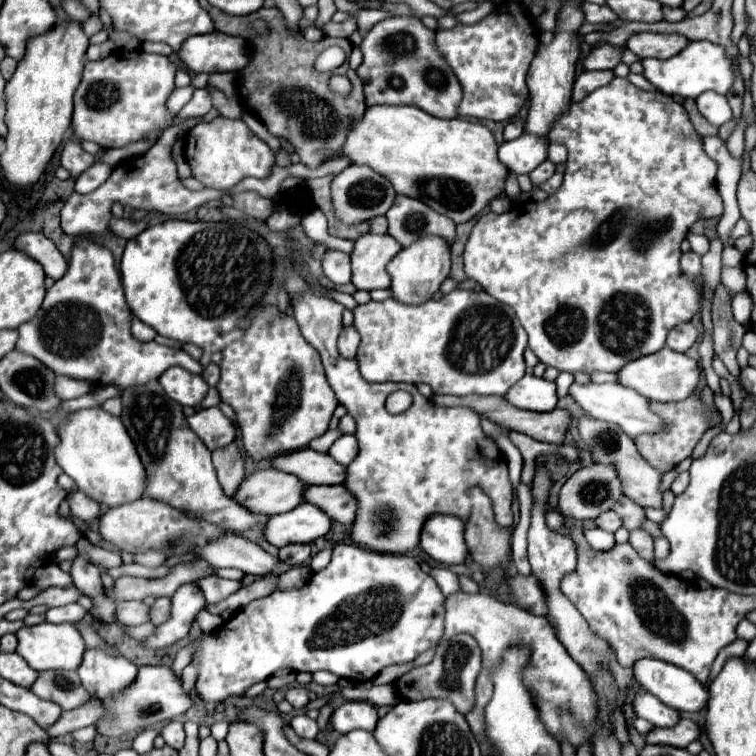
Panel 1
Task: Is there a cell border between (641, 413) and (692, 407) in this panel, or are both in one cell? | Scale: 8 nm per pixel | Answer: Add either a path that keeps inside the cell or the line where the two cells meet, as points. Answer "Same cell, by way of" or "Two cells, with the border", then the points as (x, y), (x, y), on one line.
Two cells, with the border (635, 440), (643, 434), (663, 432), (667, 427), (666, 421), (662, 420), (662, 417), (651, 408), (651, 402)

